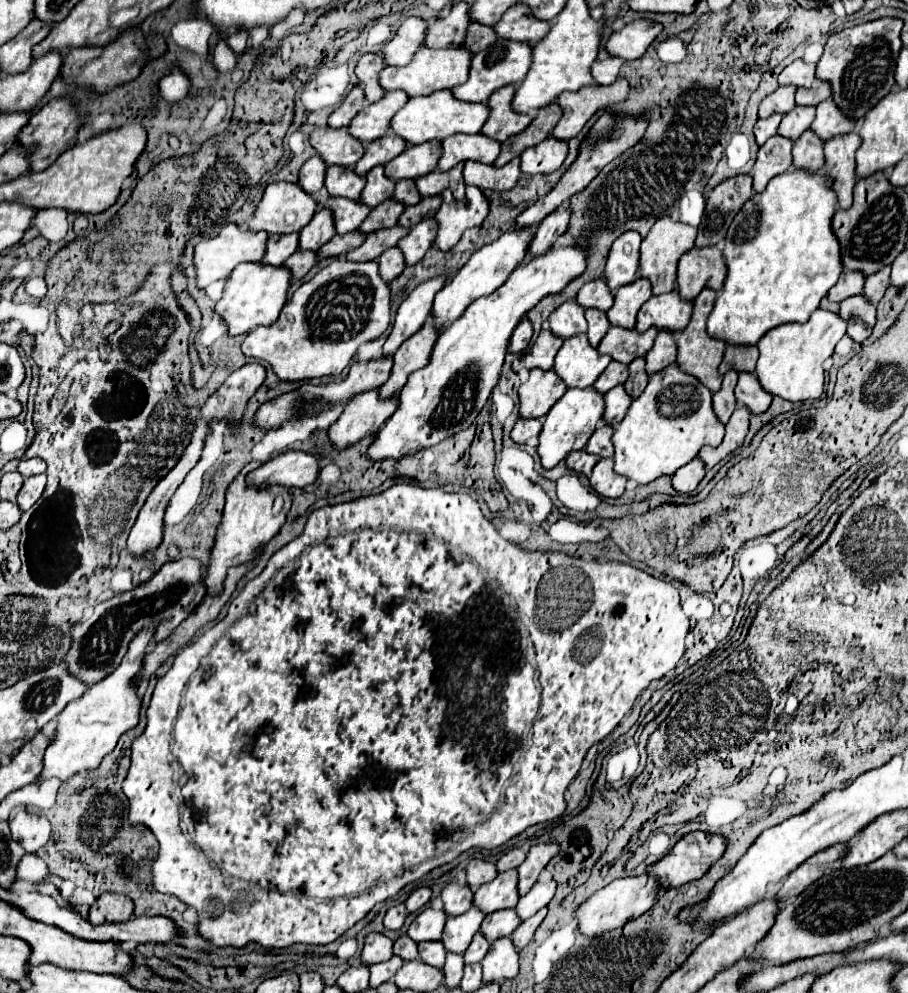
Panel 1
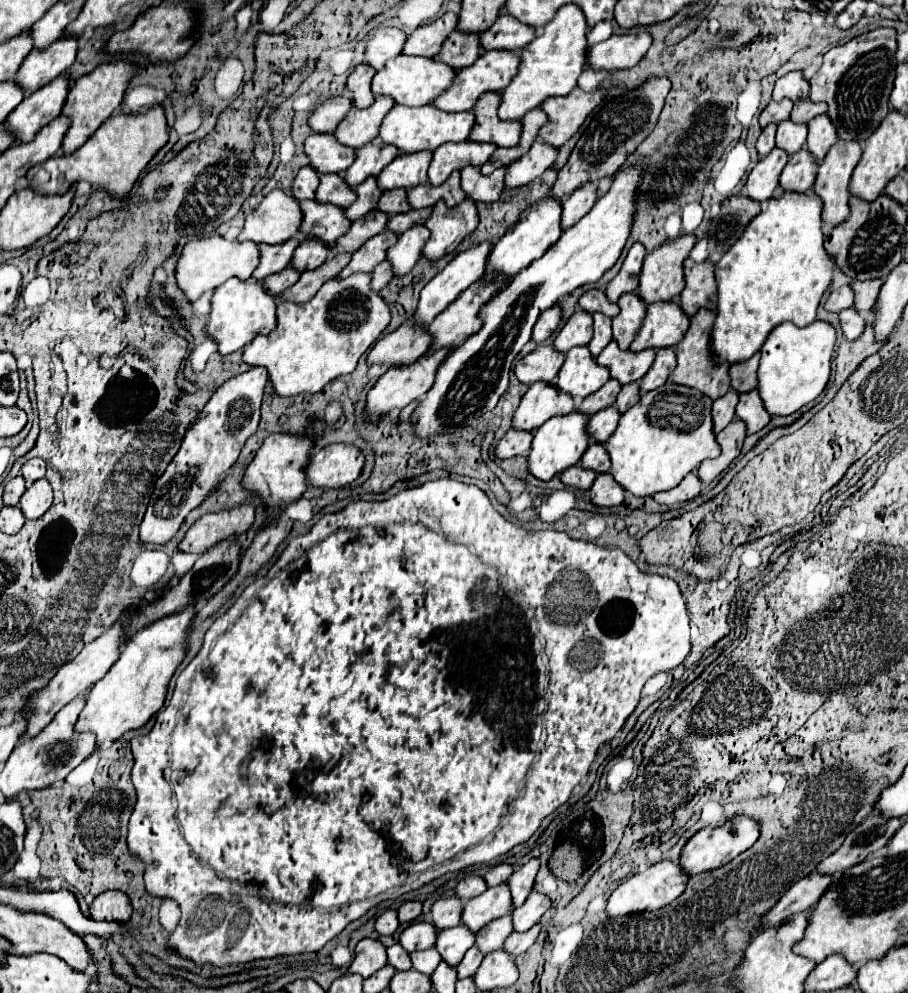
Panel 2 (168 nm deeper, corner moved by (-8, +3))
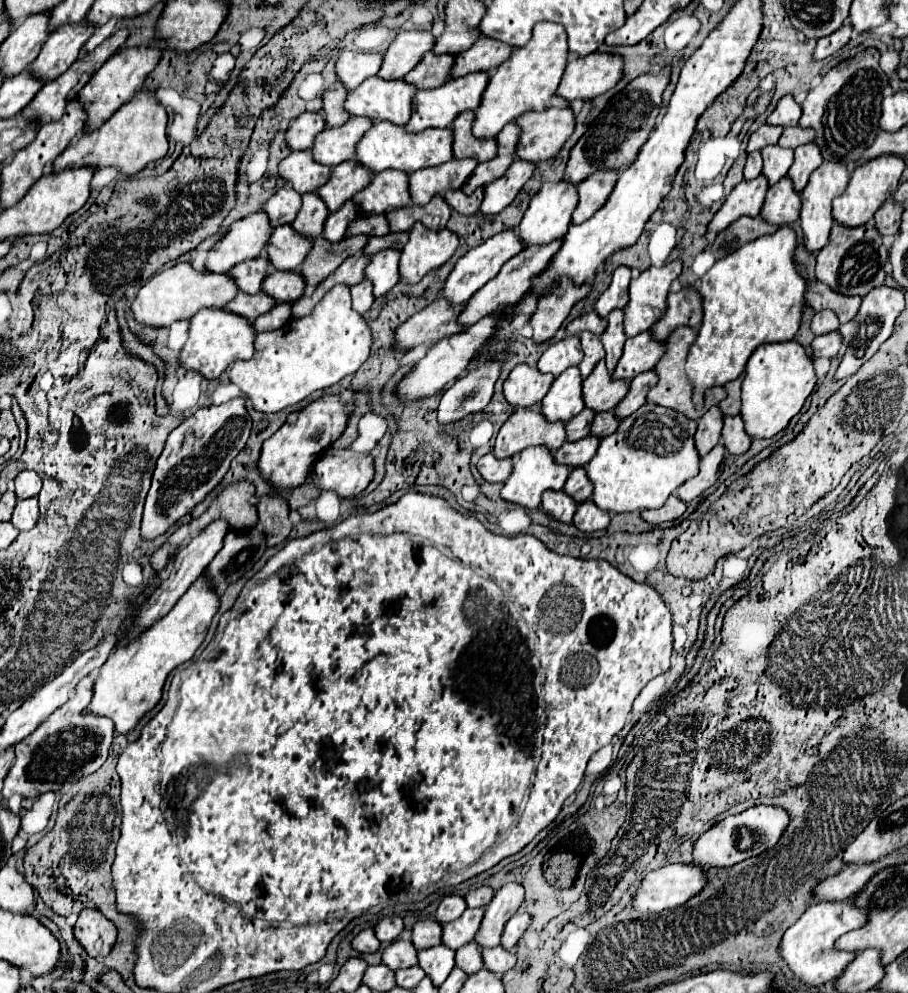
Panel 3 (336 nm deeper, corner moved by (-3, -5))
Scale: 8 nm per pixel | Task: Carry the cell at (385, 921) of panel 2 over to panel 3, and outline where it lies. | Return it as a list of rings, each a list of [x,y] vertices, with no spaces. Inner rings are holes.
[[[363,929],[355,939],[353,939],[353,949],[357,949],[359,953],[375,953],[381,945],[381,941],[375,937],[373,929]]]

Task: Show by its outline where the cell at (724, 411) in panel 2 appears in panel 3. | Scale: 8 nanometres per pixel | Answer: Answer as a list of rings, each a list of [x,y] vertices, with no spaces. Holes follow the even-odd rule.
[[[711,407],[699,421],[697,435],[695,435],[695,445],[703,455],[707,455],[721,439],[721,429],[723,429],[723,413],[719,407]]]

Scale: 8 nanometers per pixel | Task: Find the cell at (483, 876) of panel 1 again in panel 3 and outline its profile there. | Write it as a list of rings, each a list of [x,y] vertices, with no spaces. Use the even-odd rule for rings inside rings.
[[[447,895],[447,897],[443,897],[441,905],[437,907],[435,919],[437,919],[439,923],[455,921],[455,919],[459,919],[459,915],[461,915],[465,909],[467,909],[467,903],[465,903],[463,897],[459,897],[459,895]]]

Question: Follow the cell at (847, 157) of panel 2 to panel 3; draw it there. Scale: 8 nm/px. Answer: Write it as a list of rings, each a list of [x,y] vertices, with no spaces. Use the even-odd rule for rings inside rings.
[[[825,161],[819,169],[815,169],[811,173],[811,179],[809,179],[807,187],[801,191],[801,199],[803,199],[801,229],[803,229],[803,235],[805,235],[805,247],[809,251],[819,251],[823,245],[827,245],[831,225],[833,225],[833,207],[831,207],[831,203],[837,195],[841,195],[845,191],[847,181],[849,181],[849,169],[847,169],[845,163]]]

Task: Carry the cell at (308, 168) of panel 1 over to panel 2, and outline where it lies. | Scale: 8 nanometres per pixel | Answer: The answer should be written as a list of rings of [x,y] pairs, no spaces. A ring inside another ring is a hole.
[[[308,165],[308,167],[302,167],[292,183],[292,197],[296,201],[302,201],[302,199],[314,199],[314,193],[318,189],[318,175],[316,171]]]

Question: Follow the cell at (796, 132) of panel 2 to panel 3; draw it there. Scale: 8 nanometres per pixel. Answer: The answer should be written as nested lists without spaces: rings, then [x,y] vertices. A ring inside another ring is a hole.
[[[767,145],[763,151],[763,175],[769,179],[769,185],[777,183],[781,177],[787,175],[789,167],[793,165],[793,149],[781,145]]]

